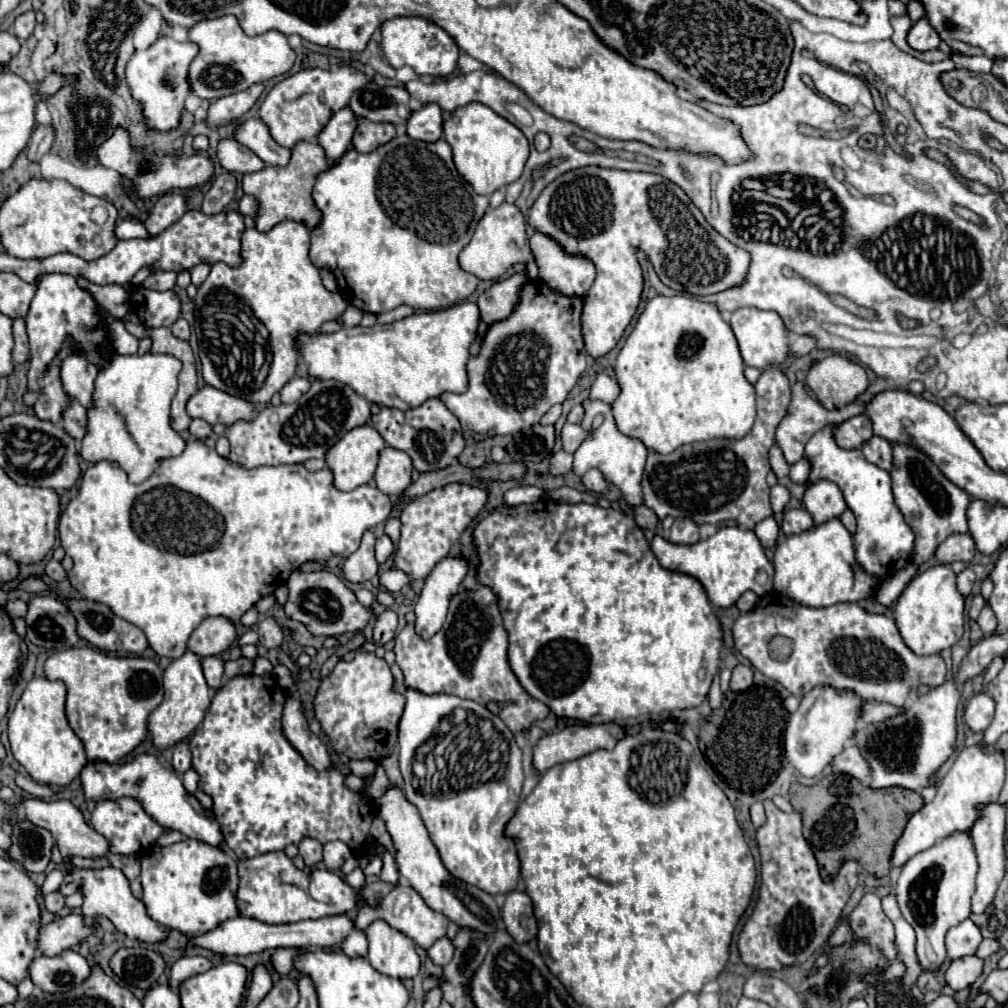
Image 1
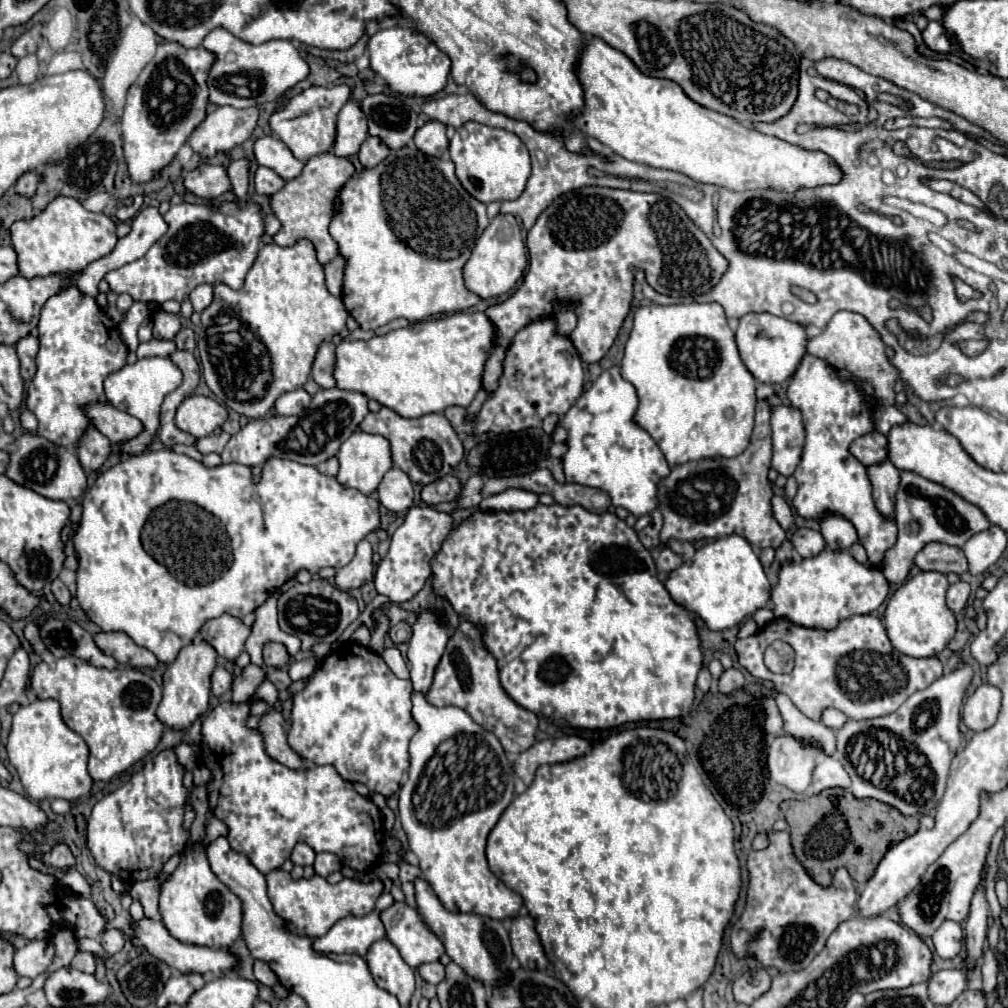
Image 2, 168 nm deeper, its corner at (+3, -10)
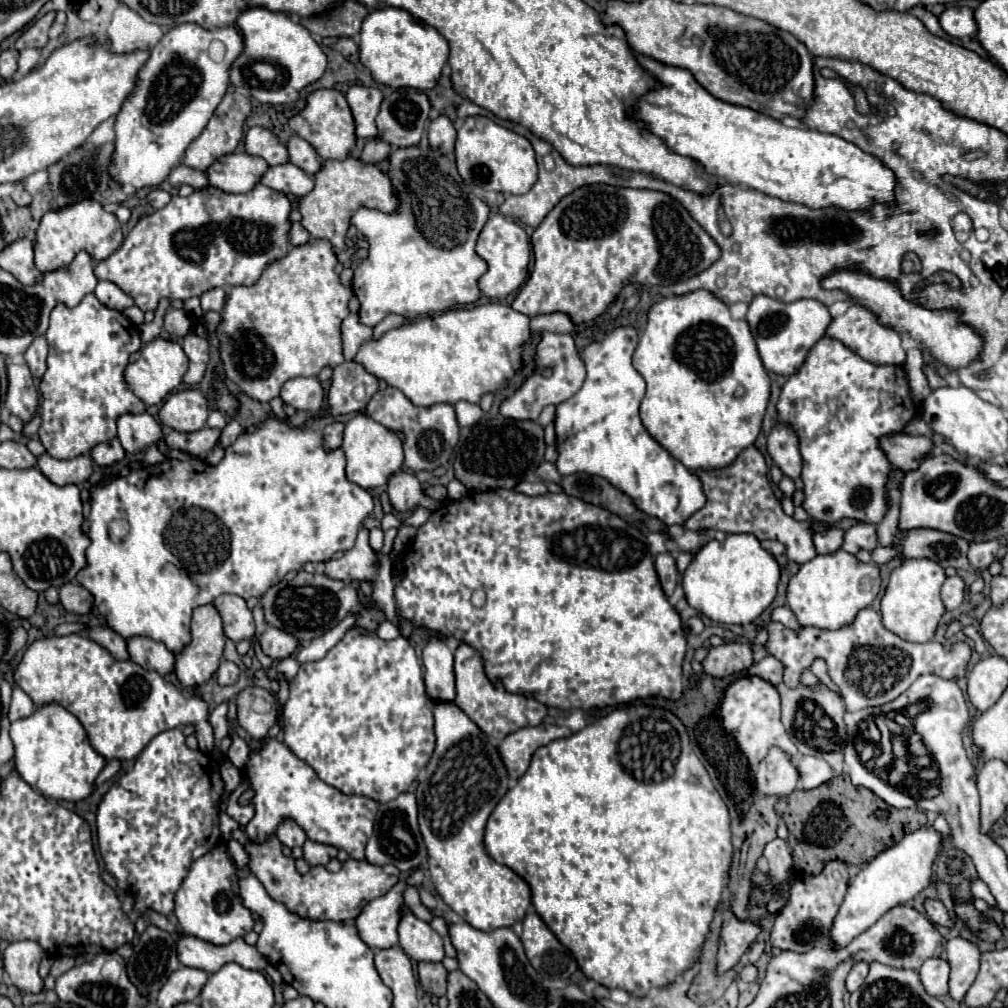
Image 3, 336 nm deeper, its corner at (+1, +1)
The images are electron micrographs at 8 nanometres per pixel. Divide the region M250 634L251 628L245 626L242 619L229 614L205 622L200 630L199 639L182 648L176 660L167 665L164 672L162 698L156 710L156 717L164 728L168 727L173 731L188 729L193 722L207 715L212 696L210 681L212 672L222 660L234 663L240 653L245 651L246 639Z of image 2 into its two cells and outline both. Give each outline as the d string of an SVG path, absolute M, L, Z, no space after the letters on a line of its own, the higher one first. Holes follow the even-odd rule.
M226 614L205 622L199 640L214 648L220 661L234 663L240 653L245 651L246 639L250 634L251 628L245 626L242 619Z
M201 640L193 641L180 650L176 660L167 665L163 675L162 698L156 710L156 717L162 722L163 727L170 730L188 729L193 722L209 712L209 700L211 698L211 674L216 665L221 664L217 652L210 645Z

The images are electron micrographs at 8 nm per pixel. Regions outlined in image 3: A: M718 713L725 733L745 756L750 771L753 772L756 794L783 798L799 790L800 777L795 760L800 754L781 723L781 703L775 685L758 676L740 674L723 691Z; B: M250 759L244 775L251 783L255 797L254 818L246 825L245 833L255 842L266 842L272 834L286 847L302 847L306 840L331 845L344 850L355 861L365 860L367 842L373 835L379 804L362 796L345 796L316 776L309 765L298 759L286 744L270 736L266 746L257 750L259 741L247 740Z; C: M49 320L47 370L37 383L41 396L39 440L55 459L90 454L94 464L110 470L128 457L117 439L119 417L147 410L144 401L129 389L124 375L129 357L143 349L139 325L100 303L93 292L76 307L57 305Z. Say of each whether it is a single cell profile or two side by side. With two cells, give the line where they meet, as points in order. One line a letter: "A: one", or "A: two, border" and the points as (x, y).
A: two, border (794, 760), (790, 759), (779, 748), (773, 747), (753, 771)
B: two, border (275, 833), (276, 826), (284, 818), (291, 818), (303, 831), (307, 839)
C: two, border (116, 438), (114, 437), (103, 443), (96, 444), (90, 453)

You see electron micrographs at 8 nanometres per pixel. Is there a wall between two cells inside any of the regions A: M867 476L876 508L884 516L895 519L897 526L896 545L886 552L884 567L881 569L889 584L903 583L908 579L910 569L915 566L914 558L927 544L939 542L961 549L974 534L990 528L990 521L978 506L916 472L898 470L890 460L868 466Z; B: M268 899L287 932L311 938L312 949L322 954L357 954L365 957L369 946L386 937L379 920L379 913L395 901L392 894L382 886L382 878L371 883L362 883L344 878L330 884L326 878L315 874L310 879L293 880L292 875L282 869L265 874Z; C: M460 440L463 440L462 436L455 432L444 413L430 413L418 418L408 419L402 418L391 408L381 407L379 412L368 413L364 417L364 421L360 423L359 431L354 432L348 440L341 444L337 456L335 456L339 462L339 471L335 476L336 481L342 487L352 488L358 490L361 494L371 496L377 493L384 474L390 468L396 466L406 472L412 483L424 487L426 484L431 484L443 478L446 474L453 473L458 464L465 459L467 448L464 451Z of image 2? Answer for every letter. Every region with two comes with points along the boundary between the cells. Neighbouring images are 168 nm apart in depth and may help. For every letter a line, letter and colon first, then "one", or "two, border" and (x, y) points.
A: two, border (900, 471), (898, 487), (894, 493), (893, 517)
B: two, border (385, 889), (376, 898), (371, 911), (360, 916), (346, 915), (322, 935), (311, 939)
C: two, border (359, 431), (362, 430), (367, 433), (381, 435), (389, 444), (390, 459), (393, 465)

